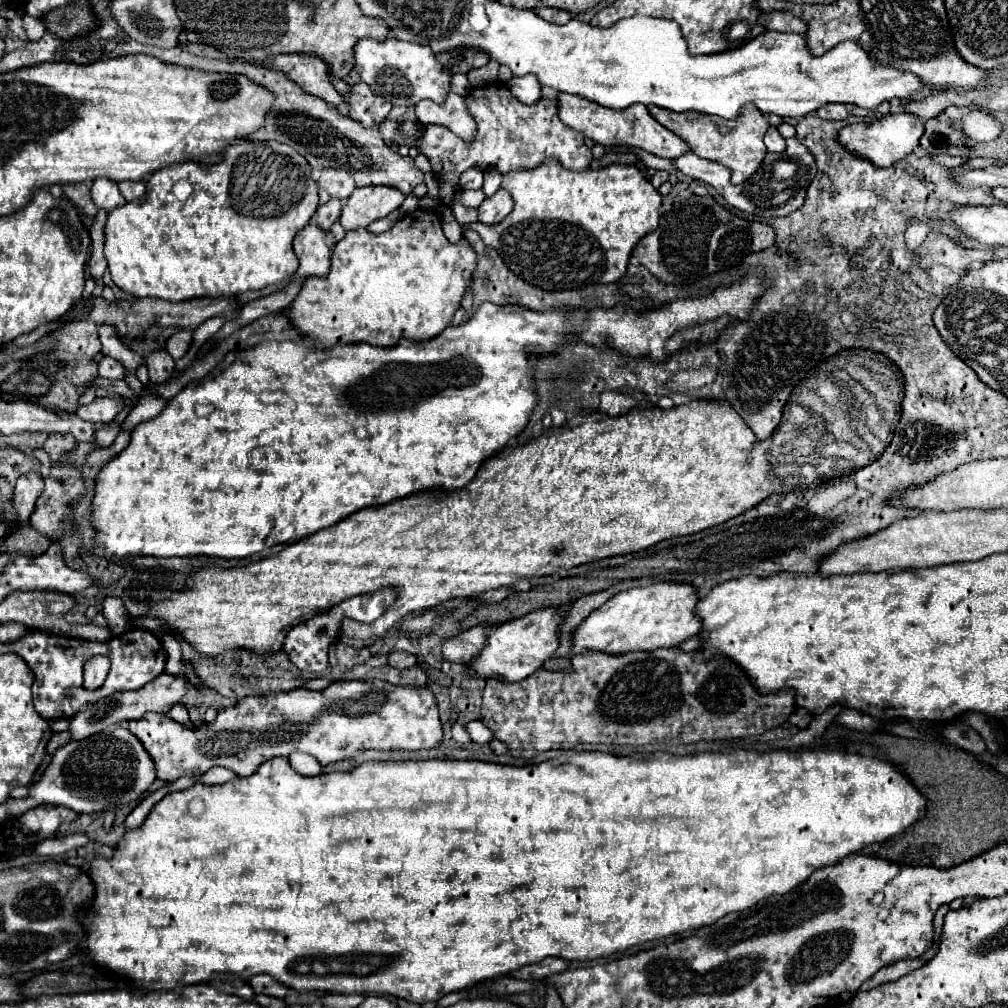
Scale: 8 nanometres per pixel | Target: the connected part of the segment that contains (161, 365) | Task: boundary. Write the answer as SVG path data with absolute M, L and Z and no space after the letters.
M156 350L146 356L146 366L150 374L150 384L162 384L170 378L174 370L174 360L166 350Z

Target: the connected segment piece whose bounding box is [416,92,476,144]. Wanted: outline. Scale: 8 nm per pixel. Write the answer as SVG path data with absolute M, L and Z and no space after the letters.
M450 92L444 104L422 100L416 104L416 116L422 124L436 124L452 130L464 142L472 142L476 136L476 122L466 108L464 96Z

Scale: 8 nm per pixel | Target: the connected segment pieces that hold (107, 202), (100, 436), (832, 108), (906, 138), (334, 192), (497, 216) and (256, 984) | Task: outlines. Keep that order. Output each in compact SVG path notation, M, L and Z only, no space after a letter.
M96 178L92 184L92 200L98 208L114 210L116 206L124 206L126 200L118 190L118 184L108 178Z
M110 422L110 424L102 426L102 428L96 432L96 442L94 442L94 444L102 446L102 448L110 446L110 444L116 440L116 436L120 434L120 430L122 430L122 422Z
M826 104L824 108L820 108L820 112L816 112L820 118L824 120L846 120L850 116L848 106L844 104Z
M890 112L890 114L874 120L872 124L850 124L850 126L842 128L840 130L840 144L844 144L850 152L856 152L858 156L868 158L878 168L888 168L894 162L912 154L912 150L920 142L922 132L924 132L924 124L918 116L908 114L908 112L900 112L900 114Z
M328 168L328 170L322 170L318 188L326 190L332 198L338 198L338 200L344 202L344 200L354 192L356 184L354 184L354 180L352 180L352 174L344 172L344 170Z
M500 188L494 196L488 196L482 202L482 206L478 208L478 220L482 224L498 224L512 212L512 208L514 208L512 196Z
M258 974L250 978L250 986L256 994L266 994L266 996L274 996L276 998L276 980L270 978L268 974Z

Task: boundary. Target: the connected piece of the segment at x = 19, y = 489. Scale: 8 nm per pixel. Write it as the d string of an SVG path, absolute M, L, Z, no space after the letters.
M28 472L26 476L22 476L16 482L16 492L14 492L12 506L18 512L20 524L28 524L30 514L34 512L34 504L38 500L38 496L42 494L42 490L44 490L44 480L36 472Z

